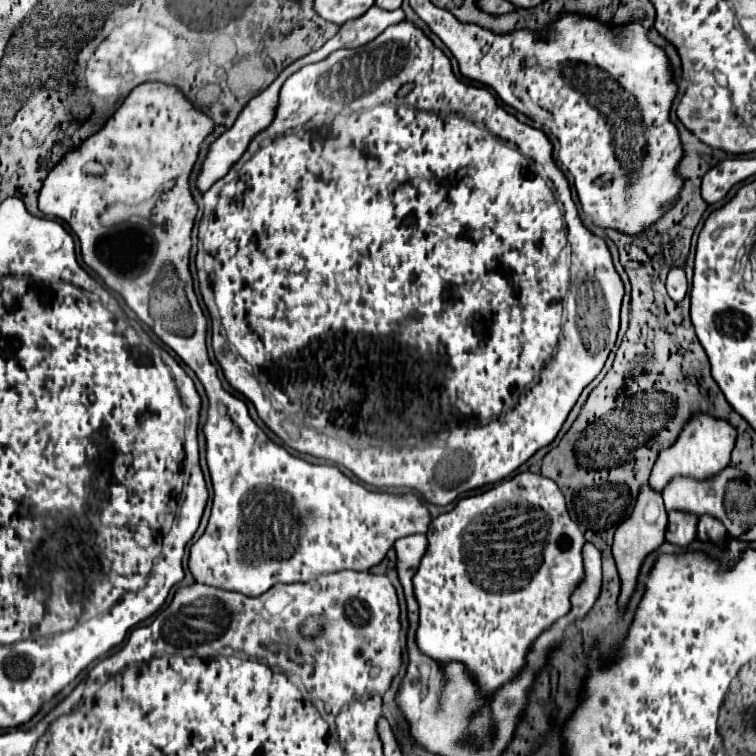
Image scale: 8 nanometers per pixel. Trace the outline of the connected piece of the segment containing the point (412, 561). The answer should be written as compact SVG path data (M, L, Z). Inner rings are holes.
M409 535L399 541L395 541L395 553L397 553L397 575L399 581L405 589L405 599L409 611L417 611L417 603L413 597L413 573L417 571L417 565L421 557L425 555L427 549L427 539L425 535Z

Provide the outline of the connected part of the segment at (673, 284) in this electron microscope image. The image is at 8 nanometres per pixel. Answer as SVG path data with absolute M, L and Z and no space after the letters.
M671 269L667 275L667 293L673 301L681 301L687 293L687 279L683 269Z

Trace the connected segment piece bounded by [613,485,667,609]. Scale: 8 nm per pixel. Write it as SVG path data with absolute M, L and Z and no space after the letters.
M645 485L645 489L641 489L641 493L639 493L633 515L617 527L615 541L613 541L613 557L615 557L617 569L619 569L619 577L621 577L619 609L627 609L627 605L637 589L637 577L639 577L639 569L641 569L645 557L651 551L655 551L659 545L665 543L665 529L667 529L667 511L663 507L663 499L657 497L657 493L653 493L653 489L649 489L649 485Z

